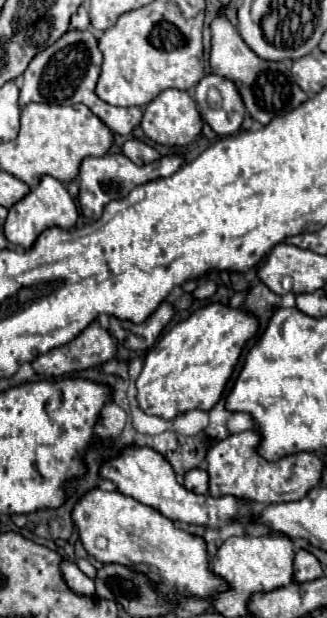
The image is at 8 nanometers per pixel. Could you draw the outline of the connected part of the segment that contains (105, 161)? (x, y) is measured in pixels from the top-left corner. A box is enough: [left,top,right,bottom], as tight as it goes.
[79,153,183,221]

